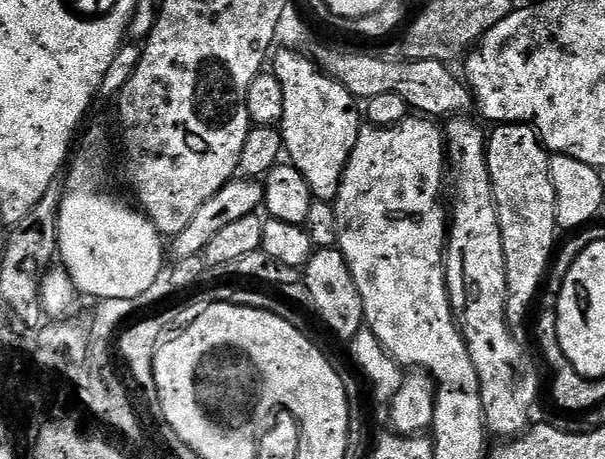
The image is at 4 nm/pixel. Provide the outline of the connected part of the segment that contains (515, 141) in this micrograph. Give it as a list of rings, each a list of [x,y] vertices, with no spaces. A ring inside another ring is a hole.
[[[499,124],[492,130],[495,131],[490,131],[487,140],[487,163],[505,248],[507,323],[519,328],[539,294],[539,285],[544,285],[557,246],[555,189],[549,176],[551,159],[534,126]]]

